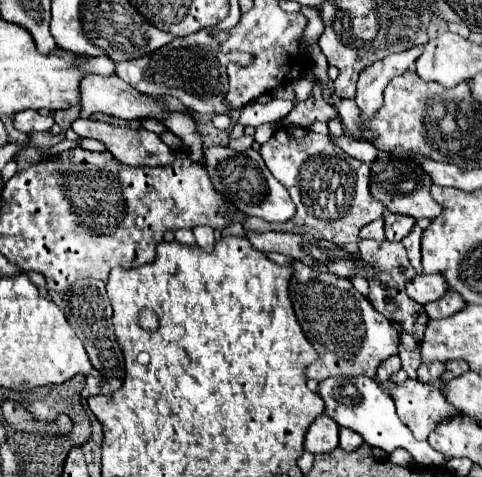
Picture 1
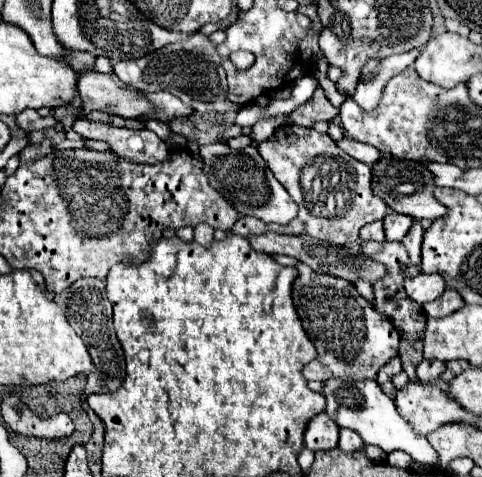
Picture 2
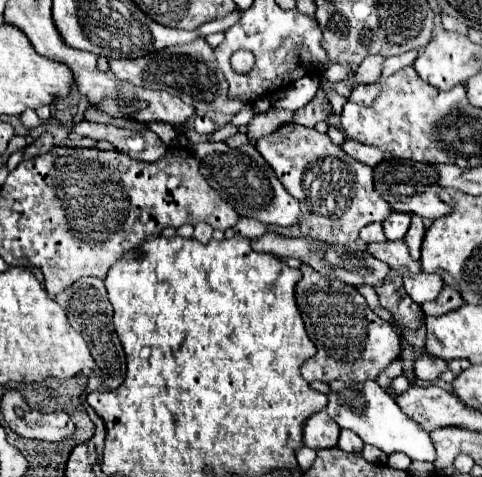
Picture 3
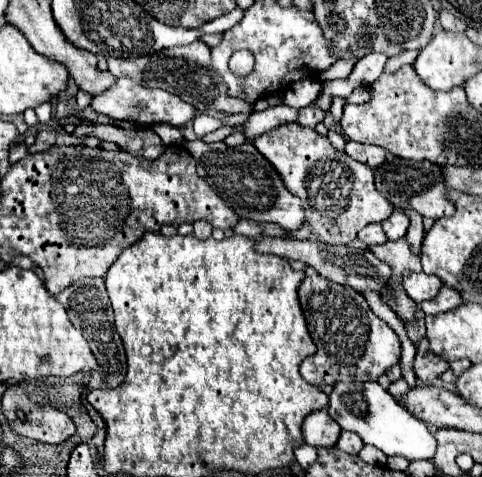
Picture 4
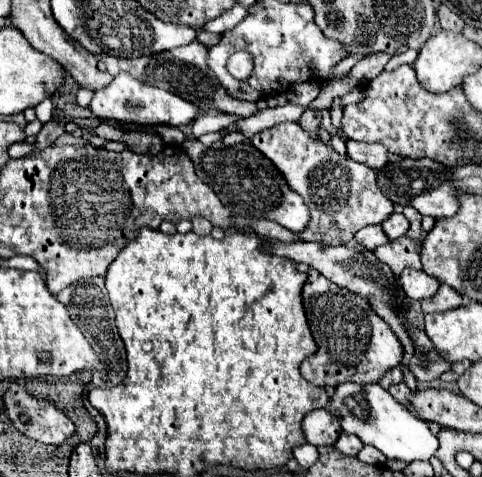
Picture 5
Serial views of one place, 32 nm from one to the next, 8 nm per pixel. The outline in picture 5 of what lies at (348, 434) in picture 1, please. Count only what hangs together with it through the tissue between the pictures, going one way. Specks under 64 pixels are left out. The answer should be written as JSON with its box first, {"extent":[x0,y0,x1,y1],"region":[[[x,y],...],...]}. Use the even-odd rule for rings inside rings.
{"extent":[334,432,364,456],"region":[[[342,432],[340,438],[338,438],[338,442],[336,442],[334,446],[336,446],[342,454],[346,454],[346,456],[356,456],[364,444],[362,444],[360,438],[356,438],[354,434],[346,434],[346,432]]]}

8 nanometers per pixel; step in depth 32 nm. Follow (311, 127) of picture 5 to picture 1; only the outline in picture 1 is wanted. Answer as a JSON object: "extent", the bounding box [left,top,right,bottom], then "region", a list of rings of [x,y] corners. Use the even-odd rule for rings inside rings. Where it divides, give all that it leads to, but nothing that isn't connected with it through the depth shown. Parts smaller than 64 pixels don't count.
{"extent":[284,86,338,128],"region":[[[314,86],[312,96],[306,102],[298,102],[294,106],[294,110],[284,118],[284,124],[310,128],[318,120],[320,122],[328,122],[328,120],[332,120],[336,116],[338,116],[338,110],[324,100],[322,88],[320,86]]]}

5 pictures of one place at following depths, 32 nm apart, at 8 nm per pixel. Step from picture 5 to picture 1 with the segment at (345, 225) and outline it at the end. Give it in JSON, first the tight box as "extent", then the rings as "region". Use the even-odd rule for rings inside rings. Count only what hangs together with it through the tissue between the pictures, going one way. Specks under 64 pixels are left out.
{"extent":[216,126,384,246],"region":[[[284,126],[260,146],[260,154],[280,184],[290,192],[296,204],[296,216],[288,224],[270,224],[260,218],[246,218],[244,228],[234,222],[226,230],[216,230],[216,240],[226,236],[244,236],[244,232],[296,232],[312,234],[318,240],[330,240],[336,246],[344,246],[358,240],[362,226],[384,216],[384,204],[370,194],[370,166],[344,156],[340,148],[332,144],[328,136],[316,134],[308,128]]]}

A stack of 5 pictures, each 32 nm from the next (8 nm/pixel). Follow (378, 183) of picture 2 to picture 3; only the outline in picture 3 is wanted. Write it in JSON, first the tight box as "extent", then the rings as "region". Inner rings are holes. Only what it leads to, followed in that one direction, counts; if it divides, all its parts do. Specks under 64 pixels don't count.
{"extent":[374,158,452,220],"region":[[[396,158],[388,162],[384,160],[380,166],[374,168],[374,184],[376,184],[376,192],[380,192],[380,196],[384,196],[384,200],[388,200],[388,204],[396,212],[414,212],[430,220],[448,216],[452,212],[452,206],[440,198],[442,186],[438,184],[438,172],[428,162],[396,160]]]}

